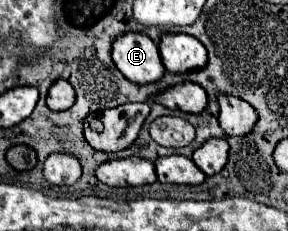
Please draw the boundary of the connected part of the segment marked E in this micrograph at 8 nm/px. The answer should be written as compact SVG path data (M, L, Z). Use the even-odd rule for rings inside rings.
M128 32L116 38L112 46L112 60L124 78L138 86L158 82L166 72L158 46L146 34Z

